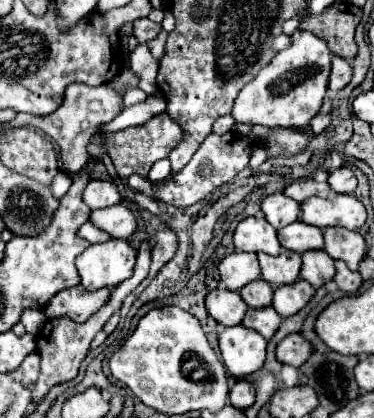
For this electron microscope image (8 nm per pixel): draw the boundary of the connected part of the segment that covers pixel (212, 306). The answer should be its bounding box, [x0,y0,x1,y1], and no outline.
[206,287,246,327]

